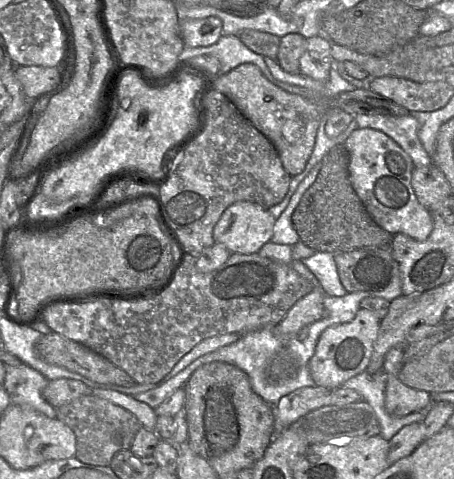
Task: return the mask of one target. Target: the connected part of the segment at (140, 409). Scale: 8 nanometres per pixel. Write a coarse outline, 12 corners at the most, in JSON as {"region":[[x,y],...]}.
{"region":[[90,389],[90,394],[131,412],[143,427],[155,431],[153,408],[132,396],[112,390]]}

